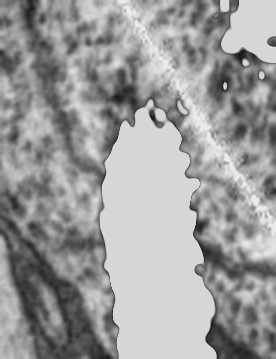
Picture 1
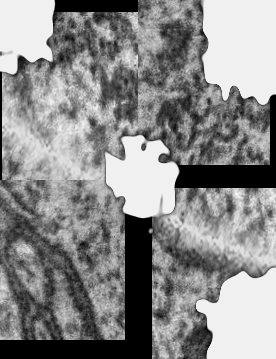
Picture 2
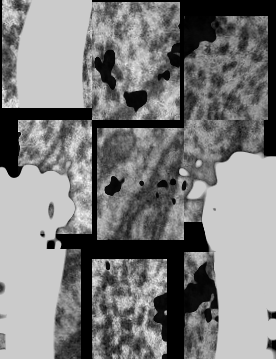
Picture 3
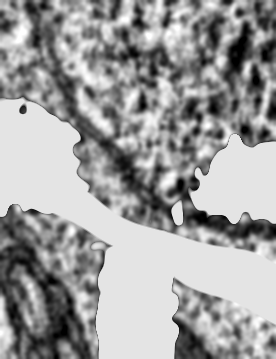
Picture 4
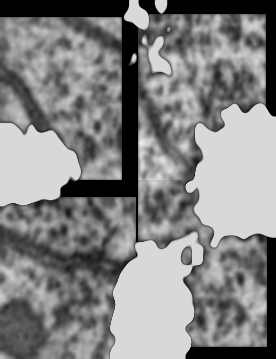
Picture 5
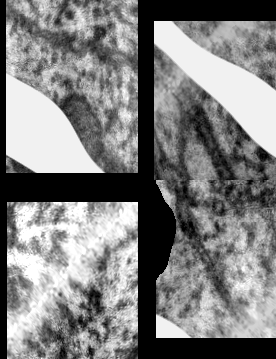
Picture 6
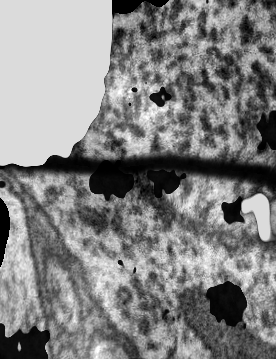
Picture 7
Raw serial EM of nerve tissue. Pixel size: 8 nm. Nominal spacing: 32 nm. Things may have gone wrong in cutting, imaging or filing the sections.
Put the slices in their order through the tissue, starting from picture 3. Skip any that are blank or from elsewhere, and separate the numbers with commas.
3, 7, 1, 4, 2, 6, 5

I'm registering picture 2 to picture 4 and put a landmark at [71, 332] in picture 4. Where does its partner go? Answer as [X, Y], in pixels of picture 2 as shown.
[76, 302]

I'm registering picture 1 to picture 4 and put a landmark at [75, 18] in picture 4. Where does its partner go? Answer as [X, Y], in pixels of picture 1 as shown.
[72, 61]

